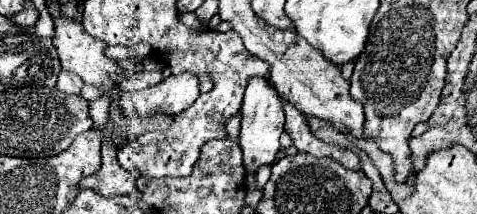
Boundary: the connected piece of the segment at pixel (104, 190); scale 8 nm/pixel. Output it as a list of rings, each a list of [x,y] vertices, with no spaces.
[[[102,144],[102,166],[94,176],[86,176],[80,184],[82,188],[92,188],[102,196],[118,196],[118,194],[130,194],[136,188],[136,174],[130,170],[124,170],[122,164],[118,164],[116,148],[110,144]]]

